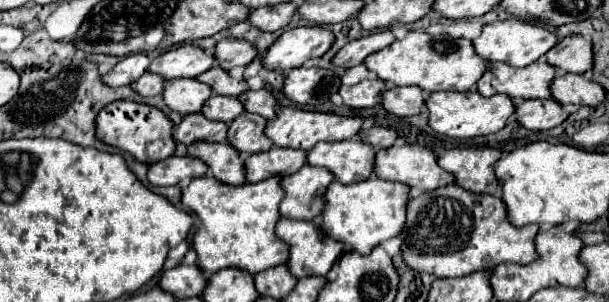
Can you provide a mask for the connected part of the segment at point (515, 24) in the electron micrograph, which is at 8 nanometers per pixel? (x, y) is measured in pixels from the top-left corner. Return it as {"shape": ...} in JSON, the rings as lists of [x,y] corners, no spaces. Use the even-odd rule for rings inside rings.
{"shape":[[[506,19],[506,21],[494,21],[490,25],[484,25],[482,35],[474,39],[474,47],[476,47],[476,53],[480,53],[480,57],[488,61],[506,61],[514,67],[524,67],[538,61],[556,43],[558,43],[558,37],[554,33],[520,19]]]}

